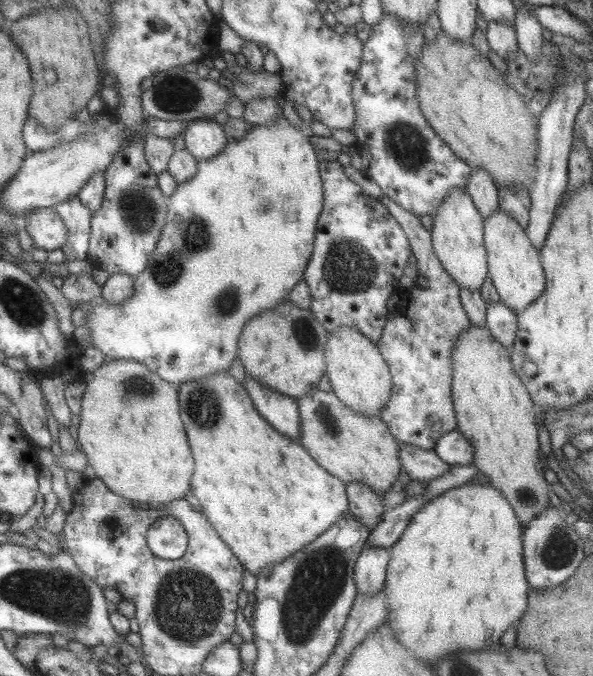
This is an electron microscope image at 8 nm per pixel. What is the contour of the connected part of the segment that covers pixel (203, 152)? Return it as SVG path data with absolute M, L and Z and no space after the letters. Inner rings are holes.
M211 118L186 122L183 130L185 150L197 160L209 159L221 153L227 138L223 126Z

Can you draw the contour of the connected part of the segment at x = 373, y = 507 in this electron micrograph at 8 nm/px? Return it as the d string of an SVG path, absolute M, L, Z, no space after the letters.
M351 481L345 485L348 511L369 529L375 527L381 521L384 508L382 498L367 485L359 481Z

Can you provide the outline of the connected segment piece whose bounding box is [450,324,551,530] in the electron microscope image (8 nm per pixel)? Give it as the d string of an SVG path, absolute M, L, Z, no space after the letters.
M469 325L467 329L461 331L461 333L457 333L457 339L455 339L455 343L453 343L454 348L452 348L450 353L450 364L451 368L453 368L452 381L451 381L451 398L454 406L455 416L456 416L456 428L461 435L469 441L471 448L473 449L473 460L471 463L477 467L477 472L484 474L489 481L487 484L495 487L496 490L499 490L505 501L509 502L509 505L513 507L513 513L515 513L515 517L519 519L521 526L523 526L523 530L527 527L527 523L535 517L535 515L539 515L543 509L547 509L549 507L549 500L547 496L547 482L549 481L548 474L545 474L543 471L543 466L539 452L539 443L537 443L537 435L538 435L538 426L536 423L536 414L535 414L535 406L533 401L529 398L529 393L527 393L527 389L523 386L522 378L517 377L515 373L513 373L513 369L511 369L511 360L509 350L505 349L504 346L501 346L499 342L497 342L491 333L489 333L489 329L487 329L486 325Z

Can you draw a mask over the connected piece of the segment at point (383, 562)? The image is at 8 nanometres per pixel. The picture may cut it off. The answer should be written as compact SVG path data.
M367 545L358 554L353 568L357 595L373 595L383 588L390 549Z

